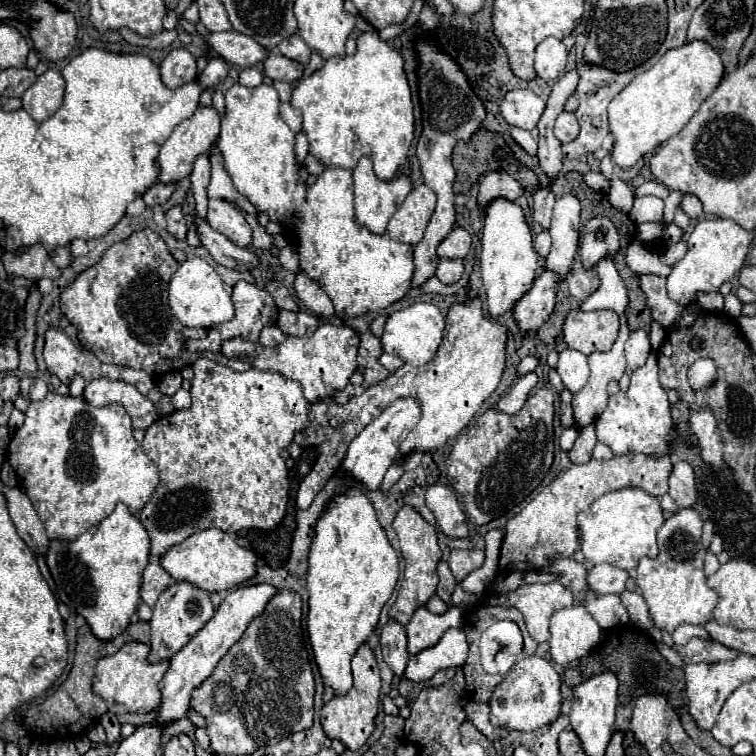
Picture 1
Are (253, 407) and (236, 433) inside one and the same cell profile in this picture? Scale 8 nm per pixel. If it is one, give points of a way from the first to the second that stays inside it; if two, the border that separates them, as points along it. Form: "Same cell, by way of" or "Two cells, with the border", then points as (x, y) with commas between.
Same cell, by way of (248, 425)

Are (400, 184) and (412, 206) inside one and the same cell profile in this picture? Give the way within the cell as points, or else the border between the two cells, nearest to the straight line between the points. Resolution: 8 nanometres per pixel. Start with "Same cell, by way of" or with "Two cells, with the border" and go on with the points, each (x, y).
Two cells, with the border (386, 234), (389, 219), (395, 214), (397, 207), (405, 201), (407, 195), (411, 193), (414, 187)

